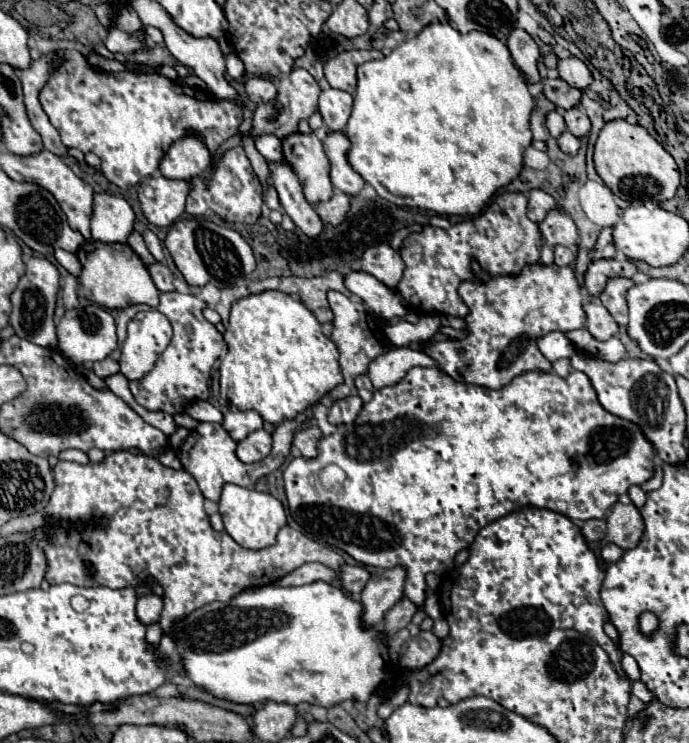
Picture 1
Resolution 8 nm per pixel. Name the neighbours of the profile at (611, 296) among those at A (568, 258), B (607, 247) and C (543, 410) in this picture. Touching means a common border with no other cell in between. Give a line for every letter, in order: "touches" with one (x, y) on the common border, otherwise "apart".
A: apart
B: apart
C: apart

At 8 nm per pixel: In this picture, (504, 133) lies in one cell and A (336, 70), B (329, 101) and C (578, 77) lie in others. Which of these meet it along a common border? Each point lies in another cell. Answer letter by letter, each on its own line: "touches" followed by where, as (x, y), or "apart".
A: touches (356, 71)
B: touches (350, 113)
C: apart

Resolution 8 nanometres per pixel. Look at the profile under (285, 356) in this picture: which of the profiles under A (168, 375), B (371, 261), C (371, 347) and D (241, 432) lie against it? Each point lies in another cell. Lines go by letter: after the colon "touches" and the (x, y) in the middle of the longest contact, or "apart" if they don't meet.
A: touches (226, 346)
B: apart
C: touches (339, 369)
D: touches (247, 410)

